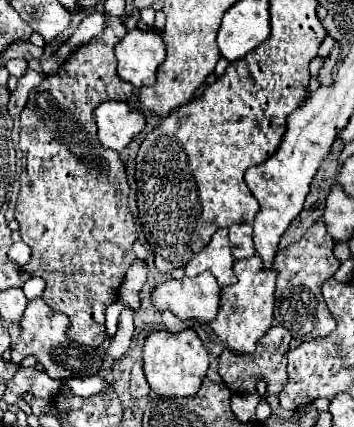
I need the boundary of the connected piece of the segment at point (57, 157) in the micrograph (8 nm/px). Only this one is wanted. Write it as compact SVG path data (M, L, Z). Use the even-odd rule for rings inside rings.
M110 16L106 30L76 48L70 58L60 66L58 72L44 76L40 86L32 90L22 110L22 132L20 150L26 158L26 176L20 178L20 194L16 202L16 220L20 224L22 240L32 248L32 258L24 268L26 274L42 276L46 290L42 300L54 310L70 318L68 338L86 344L102 346L106 336L104 312L114 302L118 288L124 280L128 266L134 262L132 242L136 240L136 224L128 208L128 182L126 170L118 152L104 150L96 138L96 124L92 110L106 100L124 98L130 100L134 86L118 78L114 46L124 38L126 28L120 18Z

